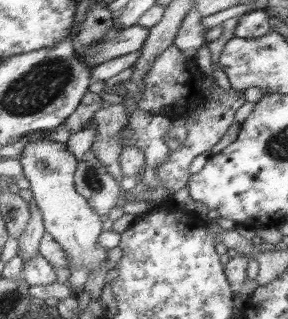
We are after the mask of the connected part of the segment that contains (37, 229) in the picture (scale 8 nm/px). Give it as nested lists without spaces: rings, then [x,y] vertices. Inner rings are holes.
[[[34,199],[29,202],[30,218],[25,231],[18,237],[18,257],[27,264],[29,258],[35,258],[39,254],[43,234],[46,232],[44,218],[41,209],[38,208]]]

